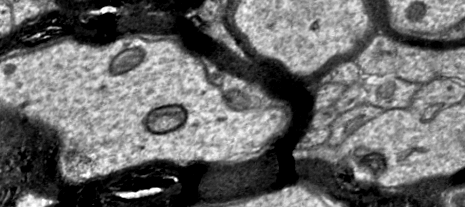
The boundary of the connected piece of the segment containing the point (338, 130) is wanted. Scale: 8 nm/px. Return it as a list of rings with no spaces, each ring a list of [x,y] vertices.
[[[360,104],[342,113],[330,125],[331,135],[327,144],[332,147],[340,146],[343,141],[369,120],[385,113],[387,108],[371,104]]]

